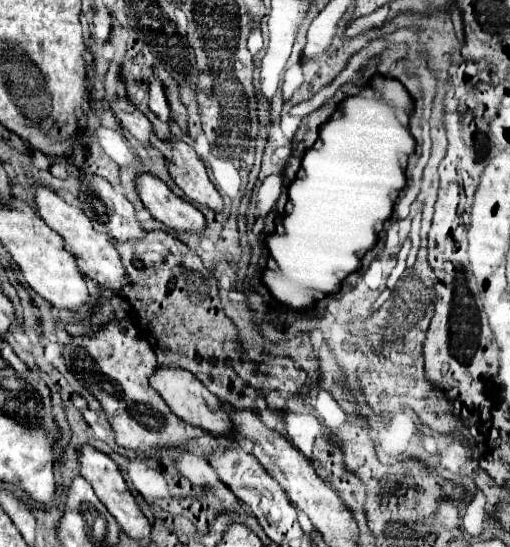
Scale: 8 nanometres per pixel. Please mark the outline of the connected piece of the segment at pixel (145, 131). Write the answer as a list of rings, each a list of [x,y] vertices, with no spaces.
[[[123,97],[109,99],[109,107],[115,113],[115,117],[119,119],[121,127],[127,133],[131,133],[131,137],[135,137],[137,141],[141,141],[143,145],[151,145],[149,143],[149,137],[153,135],[153,127],[151,127],[151,123],[147,121],[147,117],[137,107],[133,107]]]

